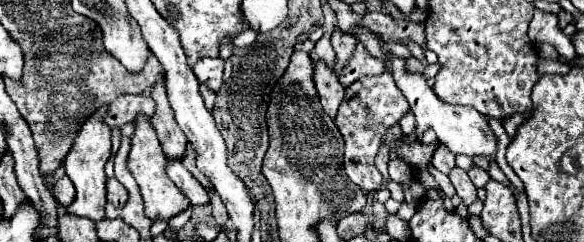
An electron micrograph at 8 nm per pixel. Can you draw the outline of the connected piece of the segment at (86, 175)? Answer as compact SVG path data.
M101 106L99 110L95 110L91 114L91 118L85 120L85 124L81 126L79 134L75 136L75 142L65 158L65 170L67 176L71 178L77 196L75 202L67 208L71 214L79 214L79 216L87 216L93 222L105 218L105 162L111 156L111 128L105 124L105 116L107 116L107 106Z

